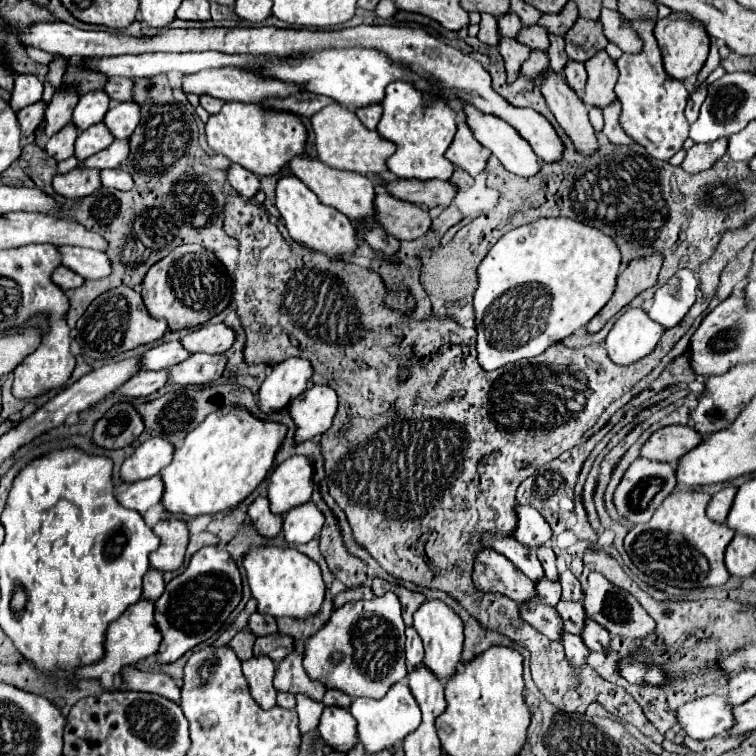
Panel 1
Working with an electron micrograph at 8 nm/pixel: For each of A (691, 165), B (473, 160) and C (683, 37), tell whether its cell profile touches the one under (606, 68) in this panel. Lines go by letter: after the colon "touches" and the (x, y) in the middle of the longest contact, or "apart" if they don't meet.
A: apart
B: apart
C: apart

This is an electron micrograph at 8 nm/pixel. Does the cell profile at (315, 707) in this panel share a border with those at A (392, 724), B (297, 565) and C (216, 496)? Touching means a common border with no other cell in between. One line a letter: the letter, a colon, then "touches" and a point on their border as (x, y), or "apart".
A: apart
B: apart
C: apart

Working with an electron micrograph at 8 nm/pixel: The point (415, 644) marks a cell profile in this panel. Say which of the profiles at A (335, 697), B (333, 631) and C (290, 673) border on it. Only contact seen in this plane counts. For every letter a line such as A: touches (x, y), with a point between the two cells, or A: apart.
A: apart
B: touches (404, 648)
C: apart

